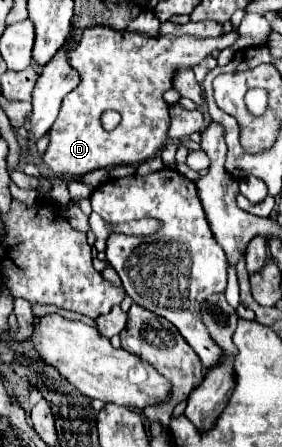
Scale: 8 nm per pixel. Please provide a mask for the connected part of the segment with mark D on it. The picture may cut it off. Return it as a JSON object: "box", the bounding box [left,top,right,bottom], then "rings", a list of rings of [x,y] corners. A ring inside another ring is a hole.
{"box":[44,27,238,177],"rings":[[[90,27],[82,33],[80,43],[70,49],[70,65],[80,73],[82,81],[80,85],[68,93],[62,101],[60,115],[56,123],[50,129],[50,145],[44,153],[44,163],[54,175],[64,177],[80,177],[84,173],[90,173],[94,169],[106,169],[116,165],[138,165],[150,157],[154,157],[166,143],[166,125],[168,125],[168,103],[162,99],[164,91],[172,87],[174,71],[178,69],[192,69],[198,65],[206,55],[210,55],[214,49],[226,49],[234,45],[238,39],[238,33],[226,33],[222,37],[146,37],[138,33],[128,31],[114,31],[110,27]],[[106,109],[114,109],[122,115],[122,121],[116,129],[106,131],[102,127],[100,115]]]}

